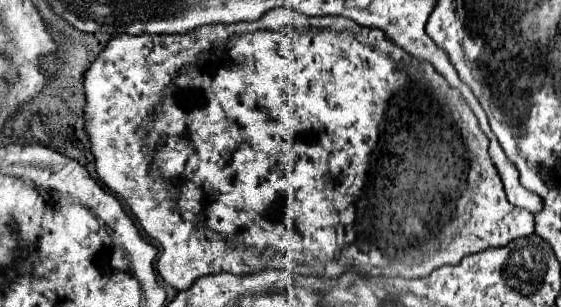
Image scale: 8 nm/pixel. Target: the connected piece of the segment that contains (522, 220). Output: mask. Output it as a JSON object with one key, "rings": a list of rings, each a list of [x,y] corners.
{"rings":[[[511,206],[511,240],[527,238],[535,232],[535,214]]]}

